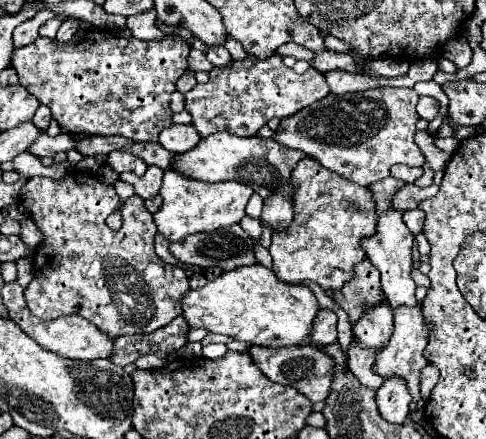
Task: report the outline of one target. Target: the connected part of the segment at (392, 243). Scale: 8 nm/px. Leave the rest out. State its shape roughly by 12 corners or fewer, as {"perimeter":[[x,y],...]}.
{"perimeter":[[387,177],[371,185],[379,221],[363,249],[381,271],[391,309],[415,307],[413,235],[391,209],[403,187]]}

